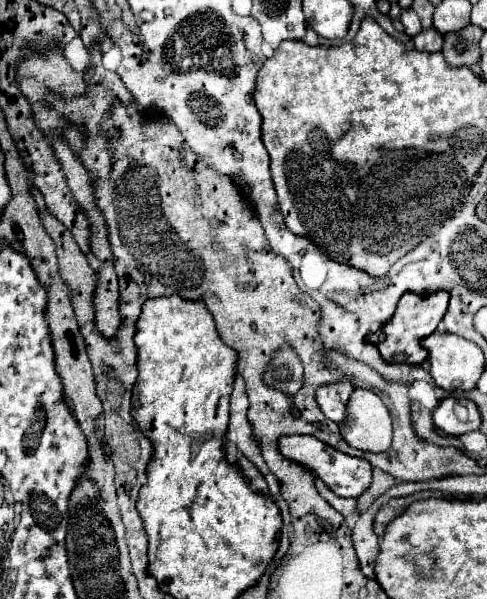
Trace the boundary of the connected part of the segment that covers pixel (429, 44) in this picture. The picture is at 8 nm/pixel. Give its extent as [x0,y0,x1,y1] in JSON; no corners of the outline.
[411,28,443,52]

